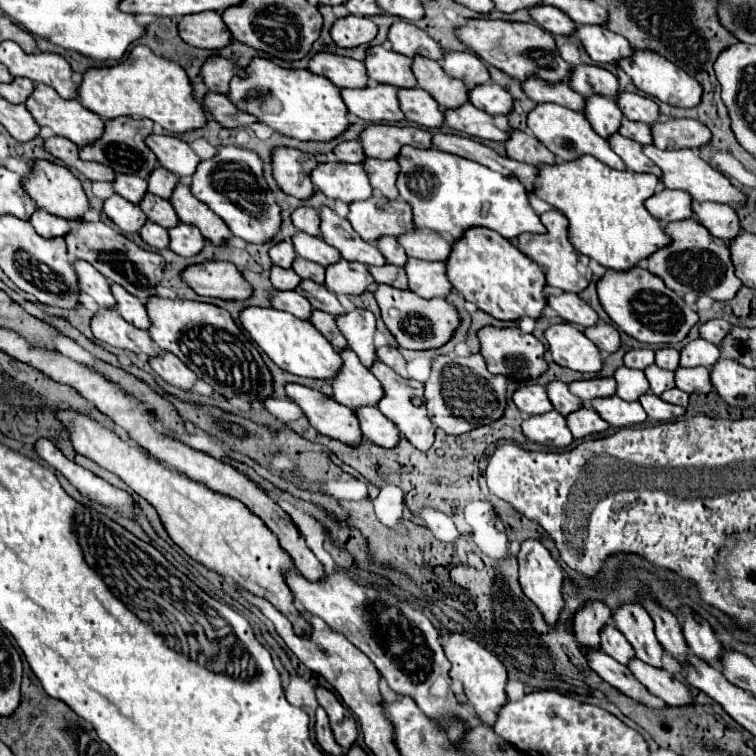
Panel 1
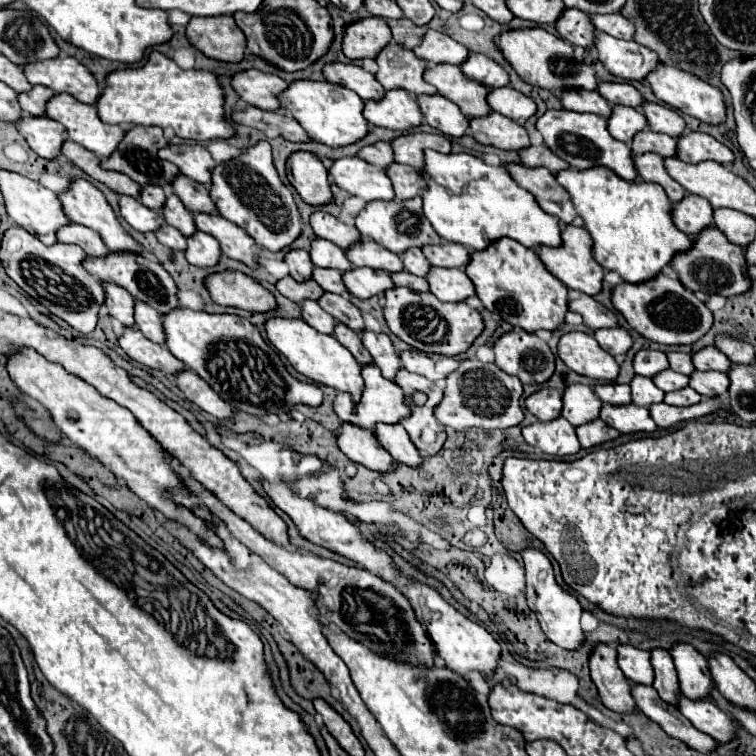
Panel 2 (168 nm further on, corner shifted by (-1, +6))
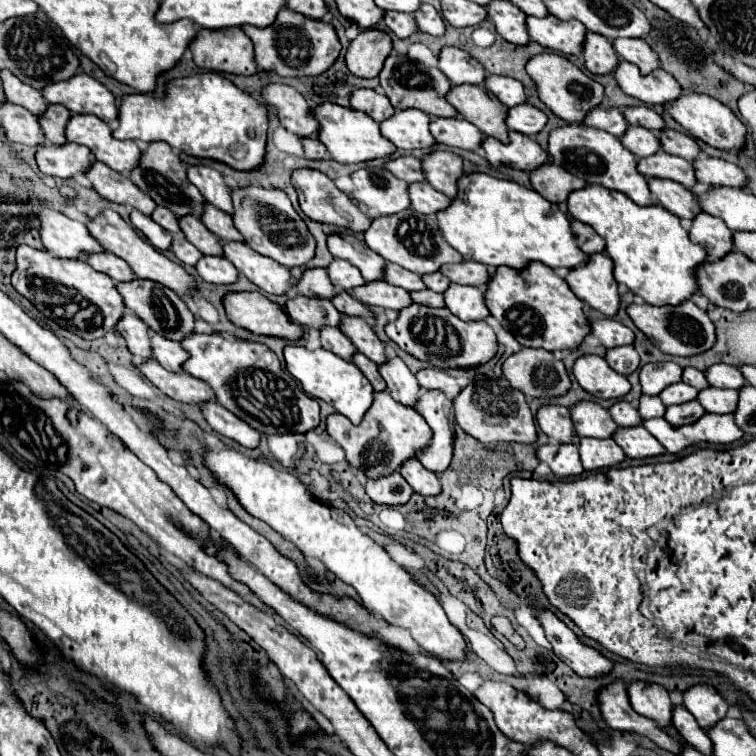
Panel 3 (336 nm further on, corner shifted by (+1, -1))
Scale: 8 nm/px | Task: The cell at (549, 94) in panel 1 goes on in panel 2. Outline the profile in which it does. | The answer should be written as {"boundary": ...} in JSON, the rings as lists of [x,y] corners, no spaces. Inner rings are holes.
{"boundary":[[[564,91],[558,95],[562,105],[576,113],[594,113],[600,117],[610,117],[612,105],[598,91]]]}

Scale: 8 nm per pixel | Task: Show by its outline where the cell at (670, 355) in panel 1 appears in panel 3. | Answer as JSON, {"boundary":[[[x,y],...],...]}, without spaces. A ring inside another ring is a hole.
{"boundary":[[[684,368],[684,372],[682,372],[682,382],[690,384],[690,386],[696,386],[696,390],[702,390],[702,388],[708,386],[704,374],[702,374],[700,370],[696,370],[696,368]]]}

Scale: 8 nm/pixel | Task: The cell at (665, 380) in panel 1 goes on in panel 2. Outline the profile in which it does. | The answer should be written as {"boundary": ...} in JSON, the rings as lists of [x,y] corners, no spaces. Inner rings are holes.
{"boundary":[[[666,369],[664,373],[658,373],[652,381],[654,381],[656,387],[660,387],[664,393],[670,393],[670,391],[678,391],[678,389],[688,387],[690,377],[688,377],[688,375],[682,375],[682,373],[676,373],[676,371],[672,371],[672,369]]]}

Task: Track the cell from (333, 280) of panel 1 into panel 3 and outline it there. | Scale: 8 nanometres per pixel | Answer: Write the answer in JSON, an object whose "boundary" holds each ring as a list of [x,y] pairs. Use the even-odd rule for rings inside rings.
{"boundary":[[[382,280],[366,282],[364,286],[358,286],[352,292],[362,304],[368,304],[368,306],[382,306],[382,308],[400,310],[400,308],[412,304],[410,294],[404,288],[392,286],[392,284],[382,282]]]}

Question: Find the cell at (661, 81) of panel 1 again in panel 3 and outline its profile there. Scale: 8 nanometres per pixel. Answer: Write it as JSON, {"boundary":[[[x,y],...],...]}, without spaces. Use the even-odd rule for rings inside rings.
{"boundary":[[[684,92],[678,98],[670,100],[666,104],[666,112],[684,128],[688,130],[694,138],[704,140],[706,144],[720,148],[720,150],[732,150],[732,148],[742,148],[744,146],[744,134],[746,126],[736,118],[736,114],[724,106],[720,100],[708,96],[708,94],[696,94],[696,92]]]}

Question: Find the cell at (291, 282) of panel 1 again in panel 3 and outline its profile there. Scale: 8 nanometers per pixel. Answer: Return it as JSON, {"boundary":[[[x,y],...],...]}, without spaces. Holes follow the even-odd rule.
{"boundary":[[[294,296],[286,302],[286,312],[296,324],[304,324],[308,328],[322,328],[324,324],[338,326],[340,322],[340,312],[336,312],[334,304],[324,298]]]}

